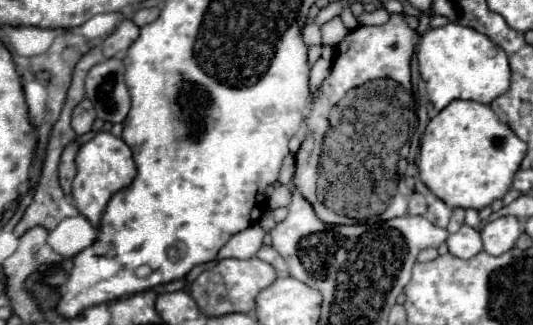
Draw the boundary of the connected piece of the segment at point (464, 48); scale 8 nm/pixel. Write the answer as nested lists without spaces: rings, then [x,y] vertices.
[[[447,23],[439,29],[427,29],[419,41],[417,61],[421,77],[427,83],[429,101],[437,111],[447,107],[455,99],[491,103],[495,97],[503,95],[509,89],[511,71],[505,51],[483,33],[459,23]]]

